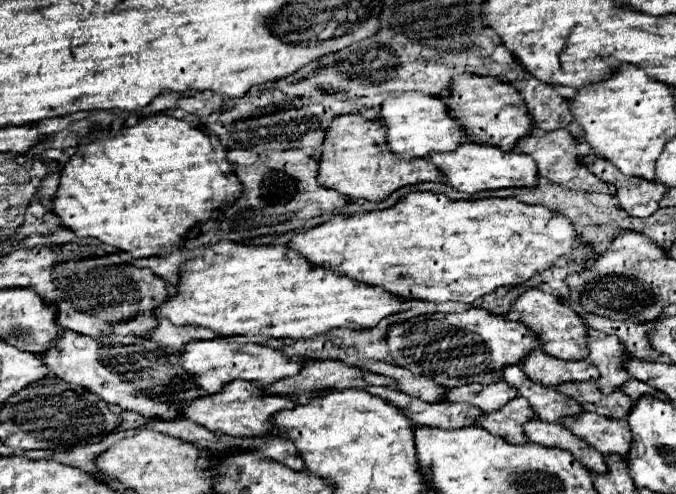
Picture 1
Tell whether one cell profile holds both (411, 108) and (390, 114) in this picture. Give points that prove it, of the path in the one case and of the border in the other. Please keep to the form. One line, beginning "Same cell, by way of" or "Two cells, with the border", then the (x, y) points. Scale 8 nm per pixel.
Same cell, by way of (400, 111)

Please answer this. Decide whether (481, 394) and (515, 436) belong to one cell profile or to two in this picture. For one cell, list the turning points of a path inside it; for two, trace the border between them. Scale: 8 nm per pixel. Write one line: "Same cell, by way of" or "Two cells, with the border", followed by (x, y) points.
Two cells, with the border (482, 412), (493, 412), (494, 410), (500, 409), (503, 405), (506, 405), (506, 402), (509, 402), (510, 400), (513, 400), (515, 397), (518, 396)

